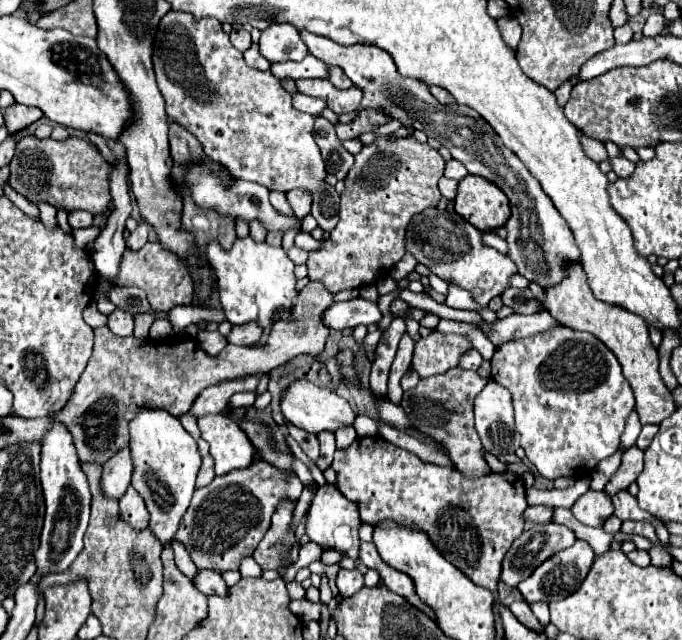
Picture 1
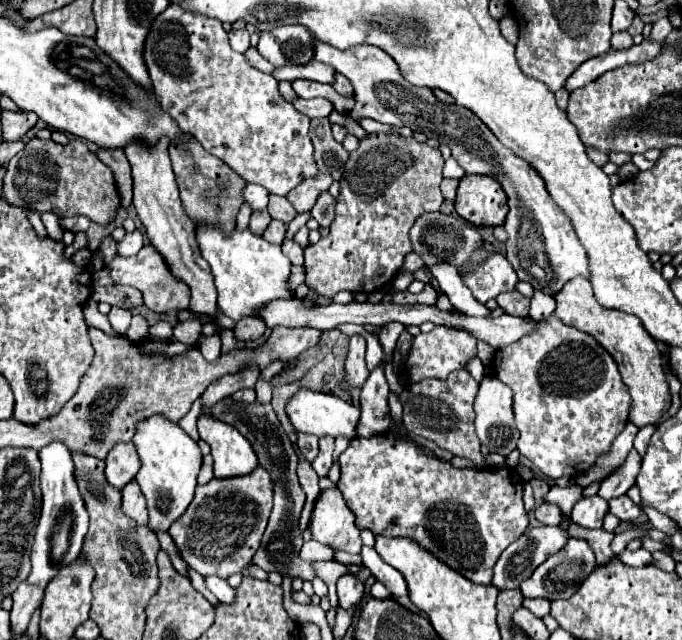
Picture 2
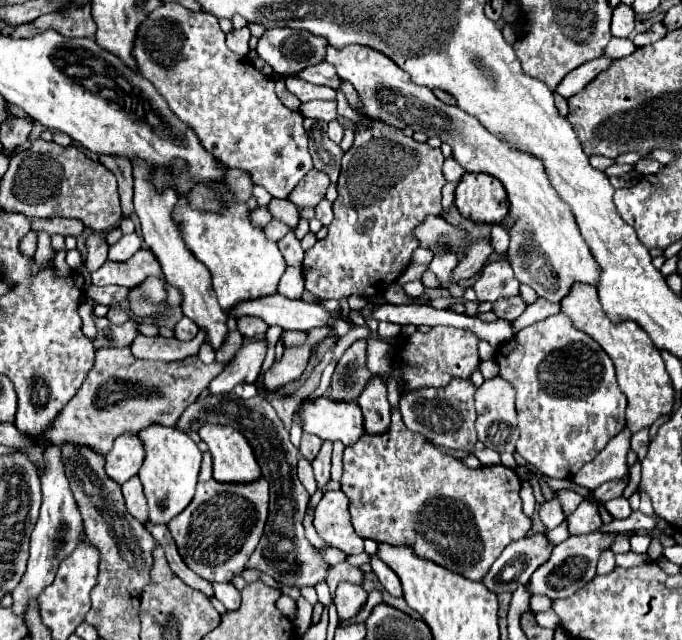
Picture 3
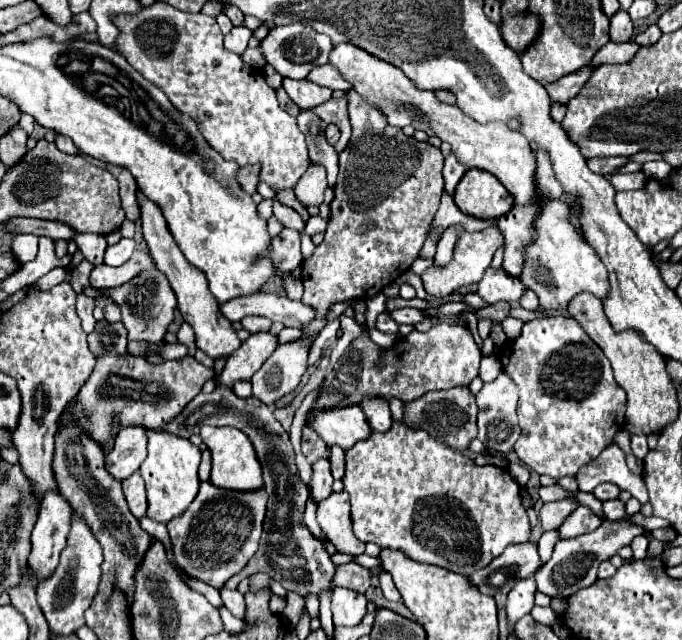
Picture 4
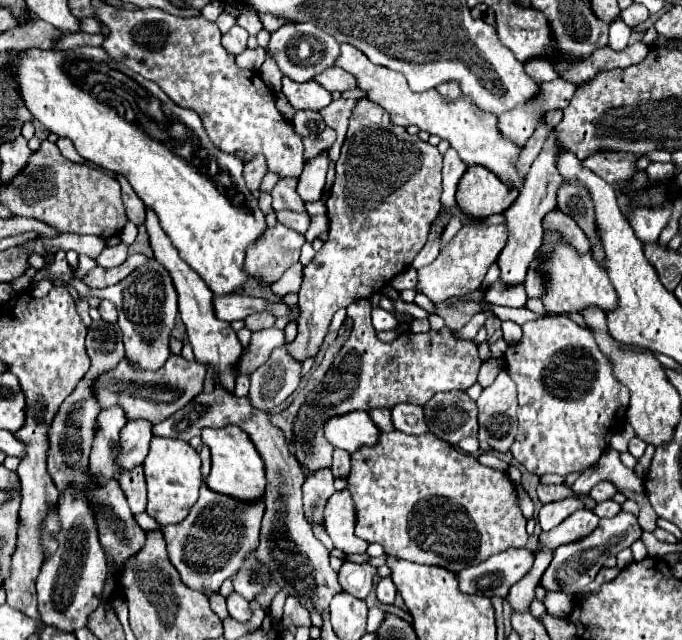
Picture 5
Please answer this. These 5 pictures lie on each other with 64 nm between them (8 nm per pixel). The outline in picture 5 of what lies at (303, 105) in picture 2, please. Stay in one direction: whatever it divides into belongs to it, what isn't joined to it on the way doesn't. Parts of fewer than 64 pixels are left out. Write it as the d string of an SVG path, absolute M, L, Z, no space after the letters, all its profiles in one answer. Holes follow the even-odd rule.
M354 88L354 90L344 92L344 94L342 94L338 100L334 100L328 108L320 110L322 116L324 116L324 122L326 122L332 130L336 130L336 134L338 134L336 142L334 142L332 148L330 148L330 160L332 160L332 162L336 162L338 156L340 156L340 146L342 146L344 136L346 136L346 130L348 130L348 120L350 120L350 116L352 116L352 108L354 108L356 102L362 100L362 98L366 98L366 92L360 90L360 88Z

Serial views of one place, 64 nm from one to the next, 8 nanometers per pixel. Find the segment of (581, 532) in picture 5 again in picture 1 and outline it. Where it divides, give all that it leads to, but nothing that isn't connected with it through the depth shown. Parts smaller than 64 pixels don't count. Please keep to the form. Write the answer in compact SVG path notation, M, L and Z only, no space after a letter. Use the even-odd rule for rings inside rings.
M588 490L572 506L574 518L578 522L594 528L603 527L605 521L613 515L613 511L612 499L604 490L600 490L600 492Z

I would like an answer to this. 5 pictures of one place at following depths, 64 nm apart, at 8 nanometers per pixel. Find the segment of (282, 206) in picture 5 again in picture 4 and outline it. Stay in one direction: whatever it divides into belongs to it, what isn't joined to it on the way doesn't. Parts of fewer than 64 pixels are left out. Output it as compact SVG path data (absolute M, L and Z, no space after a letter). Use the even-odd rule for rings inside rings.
M288 188L288 190L278 190L276 192L276 198L278 198L278 202L280 204L284 204L284 206L290 206L290 208L294 208L300 216L304 216L304 221L307 222L308 212L306 212L306 206L304 204L300 204L300 200L294 196L294 190L292 188Z

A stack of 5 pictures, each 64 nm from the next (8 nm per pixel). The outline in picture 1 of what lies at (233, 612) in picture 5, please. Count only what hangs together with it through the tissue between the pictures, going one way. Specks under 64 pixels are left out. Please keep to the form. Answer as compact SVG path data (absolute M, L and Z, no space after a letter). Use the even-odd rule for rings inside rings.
M198 572L196 576L196 588L206 596L228 596L228 586L218 572Z

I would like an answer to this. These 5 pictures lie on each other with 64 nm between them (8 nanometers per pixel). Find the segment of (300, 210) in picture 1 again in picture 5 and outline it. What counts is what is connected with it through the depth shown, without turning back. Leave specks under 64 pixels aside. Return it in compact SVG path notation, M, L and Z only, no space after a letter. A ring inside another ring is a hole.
M322 150L316 158L304 164L304 170L298 180L298 194L304 202L322 198L322 190L326 184L326 170L328 170L328 154Z

